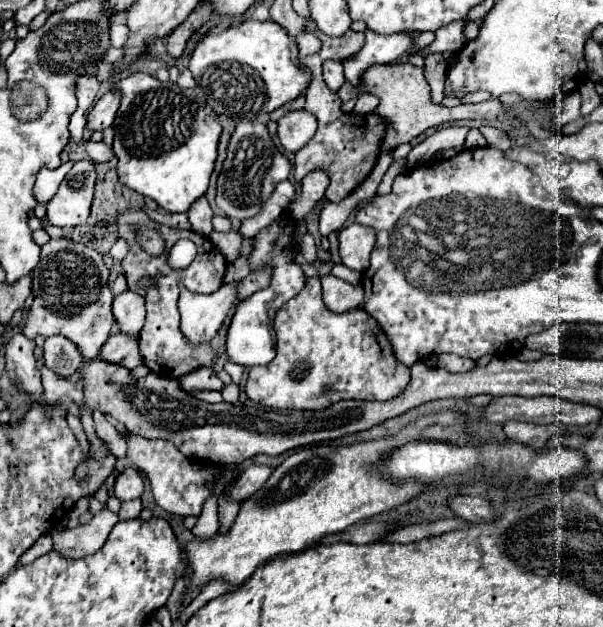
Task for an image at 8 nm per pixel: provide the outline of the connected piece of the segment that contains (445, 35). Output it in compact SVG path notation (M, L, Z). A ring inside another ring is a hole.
M451 22L451 26L443 26L437 30L437 38L435 42L425 48L421 52L421 56L427 56L429 52L459 52L465 44L467 44L467 38L463 36L463 24L465 22Z

